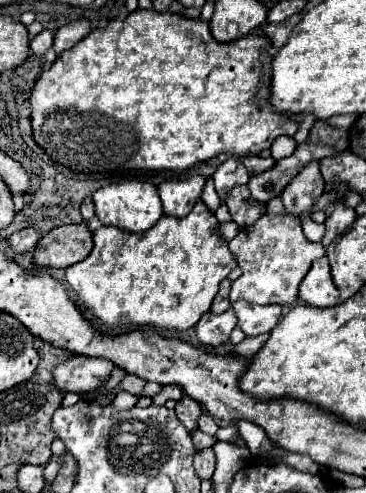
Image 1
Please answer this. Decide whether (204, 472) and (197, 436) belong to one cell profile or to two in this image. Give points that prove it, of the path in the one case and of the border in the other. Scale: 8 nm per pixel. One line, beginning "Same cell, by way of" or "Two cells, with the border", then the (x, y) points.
Two cells, with the border (196, 451), (204, 450), (205, 448), (213, 448)

